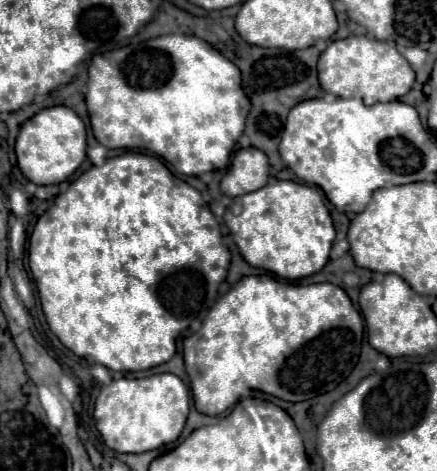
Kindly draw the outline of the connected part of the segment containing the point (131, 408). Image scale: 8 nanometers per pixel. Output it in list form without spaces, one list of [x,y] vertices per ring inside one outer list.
[[[175,374],[119,378],[101,388],[95,404],[95,426],[105,444],[117,452],[149,452],[179,438],[189,414],[189,390]]]

